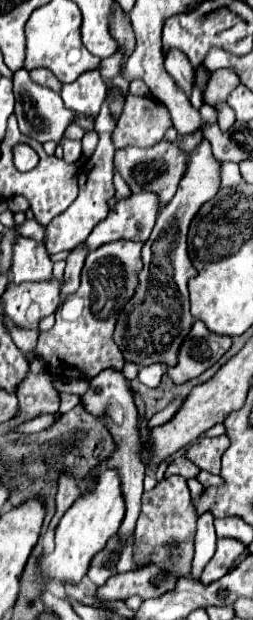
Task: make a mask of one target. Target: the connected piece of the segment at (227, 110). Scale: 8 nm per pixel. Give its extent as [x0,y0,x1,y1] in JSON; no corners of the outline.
[217,103,235,131]

